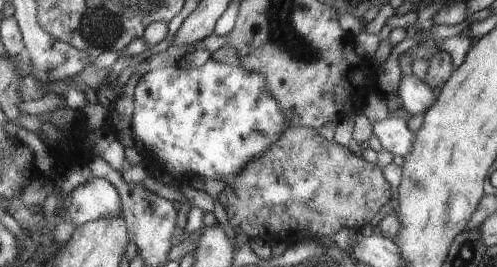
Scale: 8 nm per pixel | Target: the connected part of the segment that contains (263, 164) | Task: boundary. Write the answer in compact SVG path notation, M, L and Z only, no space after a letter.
M307 126L286 127L279 139L249 162L219 195L228 223L237 235L243 233L249 240L259 237L270 245L293 245L318 237L339 236L345 230L360 231L389 199L391 185L377 164L367 163L363 156L353 155L344 145L325 139L318 129Z

